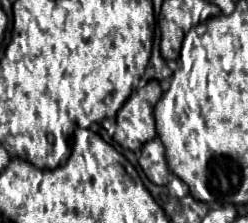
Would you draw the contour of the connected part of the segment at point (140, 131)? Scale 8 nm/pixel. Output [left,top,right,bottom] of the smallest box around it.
[113,81,161,151]

